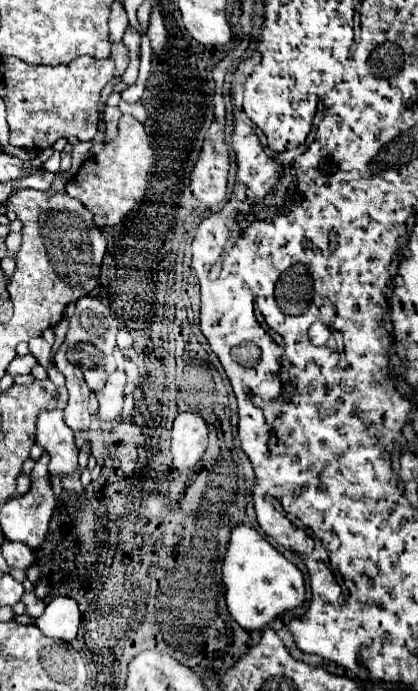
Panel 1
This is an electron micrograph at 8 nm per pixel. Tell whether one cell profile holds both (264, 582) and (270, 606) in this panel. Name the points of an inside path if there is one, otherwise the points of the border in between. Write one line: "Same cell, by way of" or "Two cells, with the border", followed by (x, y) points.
Same cell, by way of (264, 594)

